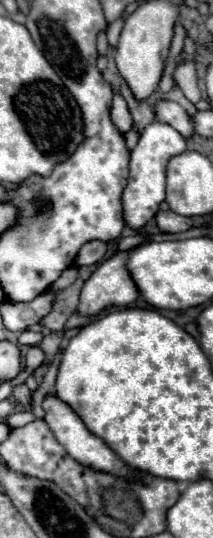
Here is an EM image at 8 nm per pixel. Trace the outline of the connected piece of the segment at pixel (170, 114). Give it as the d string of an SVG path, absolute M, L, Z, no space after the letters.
M160 100L156 104L156 118L160 122L166 122L172 128L176 128L184 138L194 136L194 122L192 122L190 114L180 104L176 104L176 102Z

